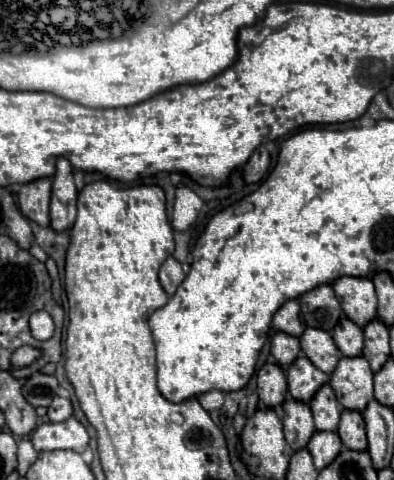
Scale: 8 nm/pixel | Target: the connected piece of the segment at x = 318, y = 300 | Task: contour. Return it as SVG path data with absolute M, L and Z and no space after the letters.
M322 284L298 298L302 306L302 318L306 326L316 326L320 330L332 330L342 318L342 308L330 284Z

